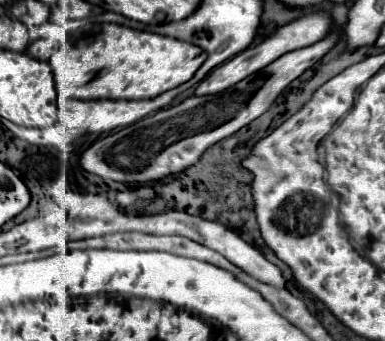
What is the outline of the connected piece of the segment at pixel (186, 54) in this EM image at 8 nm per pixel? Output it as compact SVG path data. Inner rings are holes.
M105 23L93 35L91 43L83 39L77 43L65 43L55 51L49 63L53 67L57 95L61 99L75 99L75 82L80 80L105 80L105 99L151 99L187 83L205 59L205 51L197 45Z

